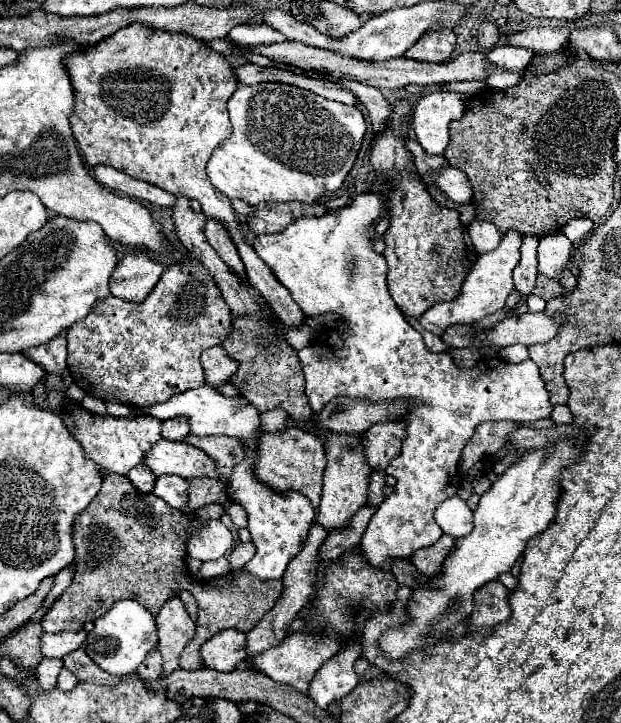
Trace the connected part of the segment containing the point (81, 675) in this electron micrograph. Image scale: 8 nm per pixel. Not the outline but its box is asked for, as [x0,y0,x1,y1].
[64,648,120,686]

